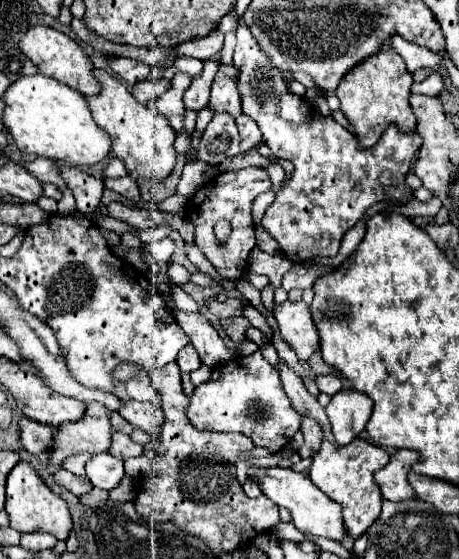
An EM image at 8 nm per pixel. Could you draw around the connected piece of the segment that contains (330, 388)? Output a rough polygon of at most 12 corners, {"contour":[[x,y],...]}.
{"contour":[[334,374],[316,376],[320,392],[334,396],[342,382]]}

